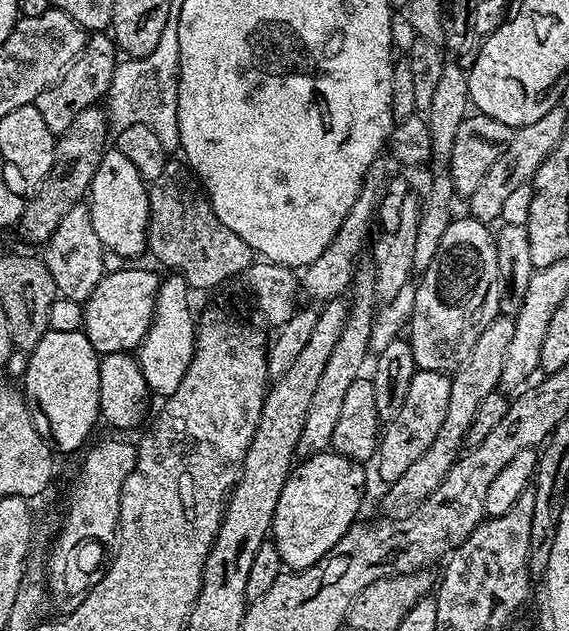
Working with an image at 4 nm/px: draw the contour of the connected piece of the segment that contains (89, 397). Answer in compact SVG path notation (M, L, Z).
M48 328L41 343L30 350L28 357L31 358L23 373L21 389L43 436L62 454L82 450L88 444L87 436L94 431L95 424L100 424L98 369L101 357L78 328L55 328Z

